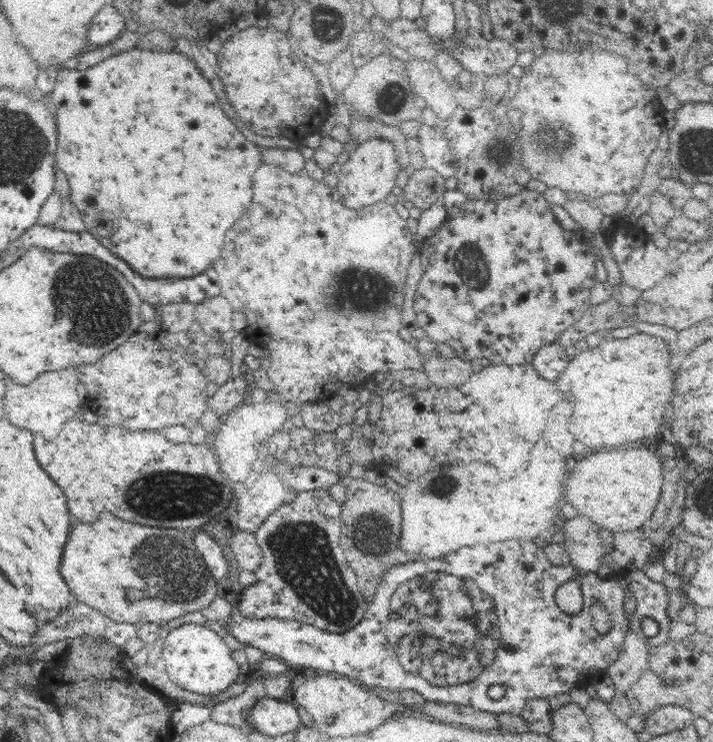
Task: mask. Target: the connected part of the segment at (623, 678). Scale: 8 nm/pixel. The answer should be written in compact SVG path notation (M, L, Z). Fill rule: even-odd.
M628 633L616 660L608 666L605 676L612 678L610 683L614 684L615 694L624 695L646 668L650 646L647 645L646 650L642 646L644 641L640 640L637 633Z

